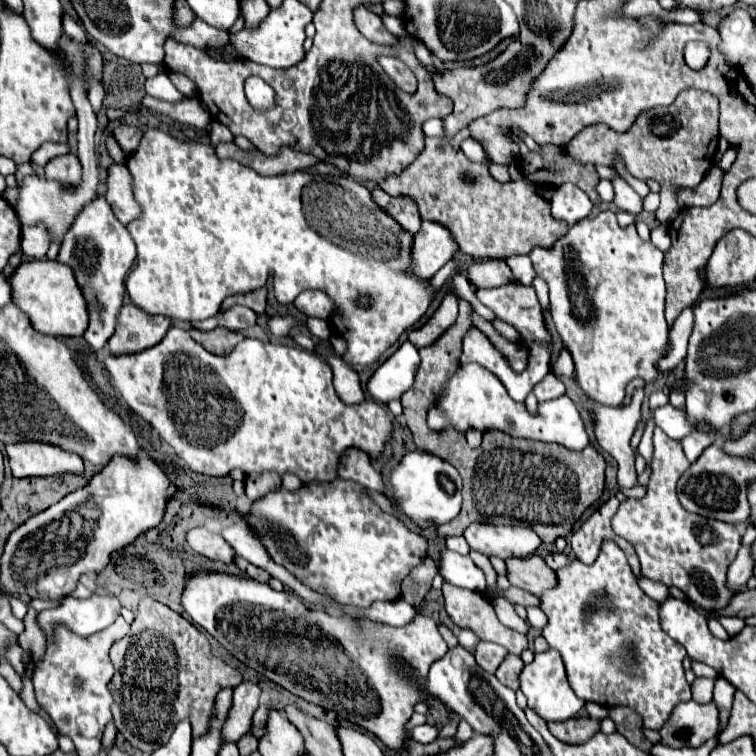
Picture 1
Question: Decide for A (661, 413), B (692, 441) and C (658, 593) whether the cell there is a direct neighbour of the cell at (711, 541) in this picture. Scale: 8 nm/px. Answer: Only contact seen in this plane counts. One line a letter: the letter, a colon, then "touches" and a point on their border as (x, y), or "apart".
A: touches (667, 434)
B: touches (684, 452)
C: touches (655, 580)

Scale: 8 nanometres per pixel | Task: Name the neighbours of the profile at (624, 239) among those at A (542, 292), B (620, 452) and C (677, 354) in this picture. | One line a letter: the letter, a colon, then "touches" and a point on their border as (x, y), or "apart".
A: touches (548, 289)
B: touches (604, 404)
C: touches (655, 365)

